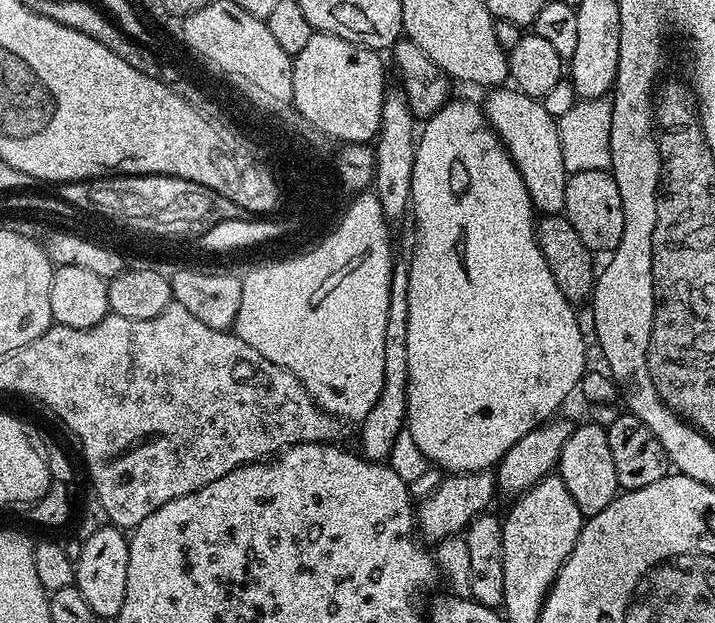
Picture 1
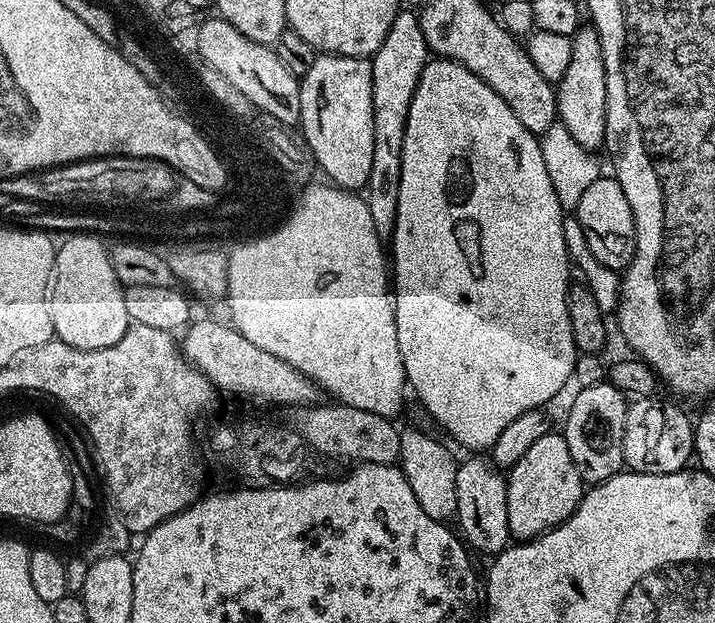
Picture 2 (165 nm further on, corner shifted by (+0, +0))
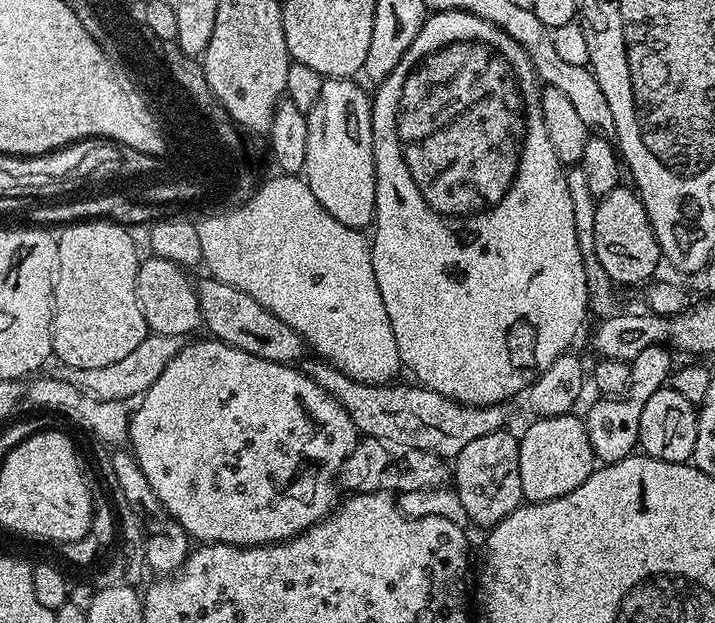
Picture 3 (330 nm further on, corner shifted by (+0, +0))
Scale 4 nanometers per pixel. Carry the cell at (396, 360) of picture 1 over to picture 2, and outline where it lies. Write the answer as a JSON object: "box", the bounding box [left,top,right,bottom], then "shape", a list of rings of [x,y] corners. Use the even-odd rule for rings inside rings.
{"box":[366,10,430,238],"shape":[[[402,10],[390,22],[382,46],[373,52],[372,109],[374,110],[374,163],[366,185],[366,199],[374,230],[381,238],[391,237],[398,214],[398,182],[402,178],[402,138],[406,134],[406,114],[410,112],[410,98],[420,81],[422,70],[428,65],[430,53],[426,34],[422,34],[420,17],[415,11]]]}

